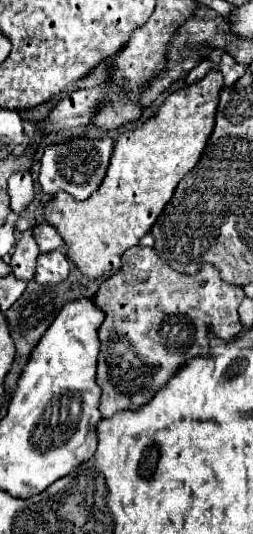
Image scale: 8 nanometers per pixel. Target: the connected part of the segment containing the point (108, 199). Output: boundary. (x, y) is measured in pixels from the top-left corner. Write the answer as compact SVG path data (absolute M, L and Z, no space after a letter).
M215 69L201 81L169 93L153 117L119 135L109 161L109 171L91 199L77 201L61 191L43 205L39 219L19 219L17 229L27 231L39 223L49 223L63 237L67 259L79 267L85 277L97 279L105 273L115 273L121 267L125 249L137 245L139 239L149 233L171 199L179 179L199 161L213 131L221 87L221 73Z

